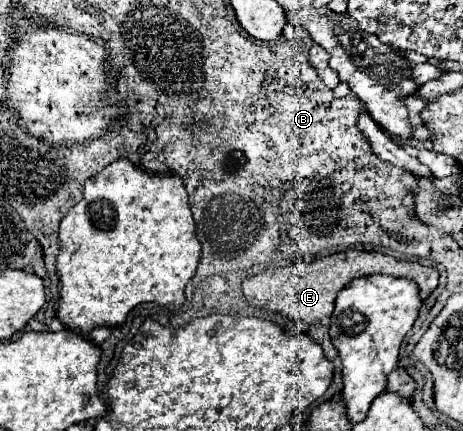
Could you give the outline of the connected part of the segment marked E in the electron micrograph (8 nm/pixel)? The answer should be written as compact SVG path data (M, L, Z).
M348 250L348 252L338 252L332 256L316 258L314 262L306 264L304 260L296 260L288 266L282 268L272 268L264 270L256 276L250 276L242 284L242 292L246 300L260 308L260 310L270 310L278 312L282 316L290 316L294 320L302 320L308 324L322 322L334 312L334 300L336 294L354 278L360 276L370 276L370 274L392 274L400 278L410 278L420 286L420 296L428 298L432 290L438 286L440 272L434 266L426 266L420 262L410 262L410 260L398 260L392 256L386 256L382 252L358 252L358 250Z

